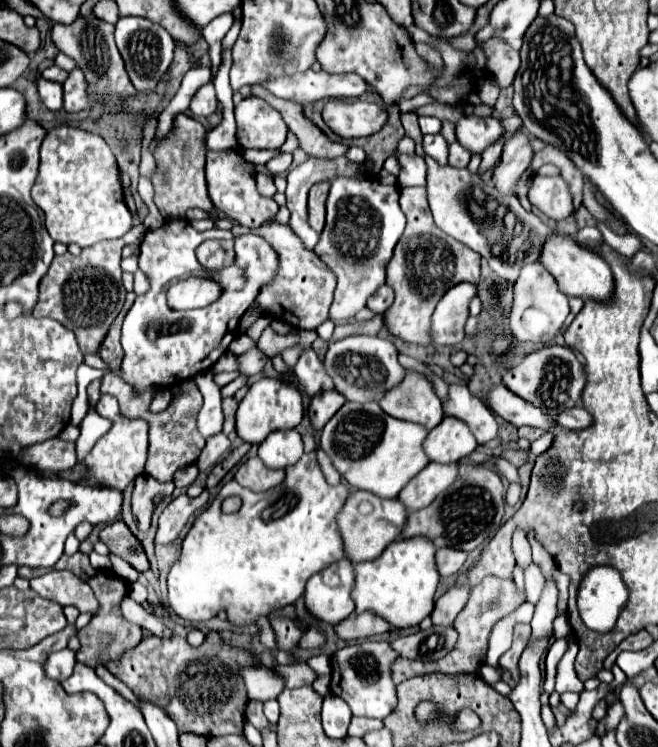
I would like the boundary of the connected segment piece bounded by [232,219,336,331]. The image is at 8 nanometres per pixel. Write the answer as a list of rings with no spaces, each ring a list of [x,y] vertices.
[[[270,219],[258,229],[234,225],[232,233],[236,237],[242,233],[260,235],[276,249],[280,257],[280,277],[276,277],[274,285],[260,291],[260,297],[256,299],[256,313],[272,315],[274,319],[280,319],[294,329],[308,329],[308,331],[314,331],[320,323],[328,319],[328,309],[332,305],[332,293],[336,289],[336,275],[324,261],[320,261],[320,257],[314,251],[302,245],[302,241],[296,237],[290,225],[282,225],[276,219]]]

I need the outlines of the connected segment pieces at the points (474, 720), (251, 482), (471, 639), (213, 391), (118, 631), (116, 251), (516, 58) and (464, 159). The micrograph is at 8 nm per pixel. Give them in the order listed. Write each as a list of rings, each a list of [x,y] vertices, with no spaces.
[[[470,709],[460,711],[458,719],[456,719],[456,731],[474,731],[480,727],[480,719],[476,717],[476,713],[472,713]]]
[[[250,457],[238,467],[234,479],[242,487],[248,487],[252,491],[268,491],[284,481],[284,471],[282,469],[268,469],[260,461],[260,457]]]
[[[486,577],[476,589],[472,589],[466,607],[460,611],[460,615],[454,621],[454,629],[458,631],[458,641],[456,641],[454,649],[446,657],[442,657],[440,661],[434,661],[434,663],[408,661],[408,659],[398,657],[392,663],[392,681],[394,681],[394,685],[406,681],[412,675],[424,675],[424,673],[448,673],[448,675],[476,673],[478,667],[480,667],[480,663],[486,657],[488,635],[490,635],[492,627],[496,625],[496,621],[500,621],[502,617],[506,617],[508,613],[512,613],[520,603],[522,603],[522,599],[516,593],[514,581],[500,581],[496,577]]]
[[[206,370],[199,373],[194,378],[196,385],[200,387],[200,393],[204,395],[204,405],[198,413],[198,421],[196,421],[196,427],[200,431],[202,437],[212,437],[216,433],[222,431],[222,397],[220,397],[220,387],[216,387],[213,381],[214,373],[212,370]]]
[[[62,555],[60,561],[54,565],[56,569],[70,569],[72,573],[76,573],[78,577],[82,577],[92,591],[96,593],[98,601],[100,601],[100,613],[96,617],[92,617],[92,621],[78,633],[80,639],[80,649],[76,651],[76,659],[84,665],[94,667],[96,663],[104,663],[110,657],[120,657],[120,653],[124,649],[130,649],[132,645],[138,645],[142,639],[142,627],[136,623],[130,623],[124,619],[120,605],[122,599],[128,595],[128,581],[116,573],[102,573],[98,575],[98,571],[94,567],[90,567],[88,559],[70,559],[70,555]]]
[[[140,224],[132,227],[120,239],[102,241],[82,249],[78,257],[70,253],[62,257],[54,257],[48,273],[42,277],[40,295],[32,309],[32,315],[52,317],[60,321],[64,327],[76,333],[78,345],[84,353],[98,355],[100,345],[126,299],[126,289],[122,285],[122,269],[120,269],[122,247],[133,242],[140,243],[145,232],[144,225]]]
[[[486,41],[482,43],[482,47],[490,47],[486,53],[488,57],[488,71],[490,71],[490,77],[496,81],[498,87],[508,87],[514,77],[516,77],[516,71],[520,67],[520,55],[518,51],[512,51],[508,49],[508,45],[500,45],[500,41]]]
[[[454,141],[454,143],[450,145],[448,163],[450,163],[450,165],[456,165],[456,167],[466,167],[466,165],[470,163],[470,151],[464,149],[458,141]]]

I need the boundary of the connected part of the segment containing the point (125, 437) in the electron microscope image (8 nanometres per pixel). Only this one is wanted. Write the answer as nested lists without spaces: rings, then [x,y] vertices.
[[[102,395],[96,405],[98,415],[112,421],[112,427],[102,435],[92,451],[84,457],[84,465],[90,469],[90,483],[102,483],[110,489],[124,491],[124,487],[144,471],[146,453],[148,453],[148,423],[141,418],[130,419],[120,413],[120,405],[112,395]]]

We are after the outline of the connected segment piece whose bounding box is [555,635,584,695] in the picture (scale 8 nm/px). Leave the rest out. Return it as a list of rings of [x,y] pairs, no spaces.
[[[568,635],[568,651],[564,653],[562,661],[558,663],[556,673],[555,691],[560,695],[566,691],[572,691],[572,693],[584,691],[584,683],[578,679],[576,671],[574,671],[576,653],[578,653],[578,645],[574,643],[572,635]]]

